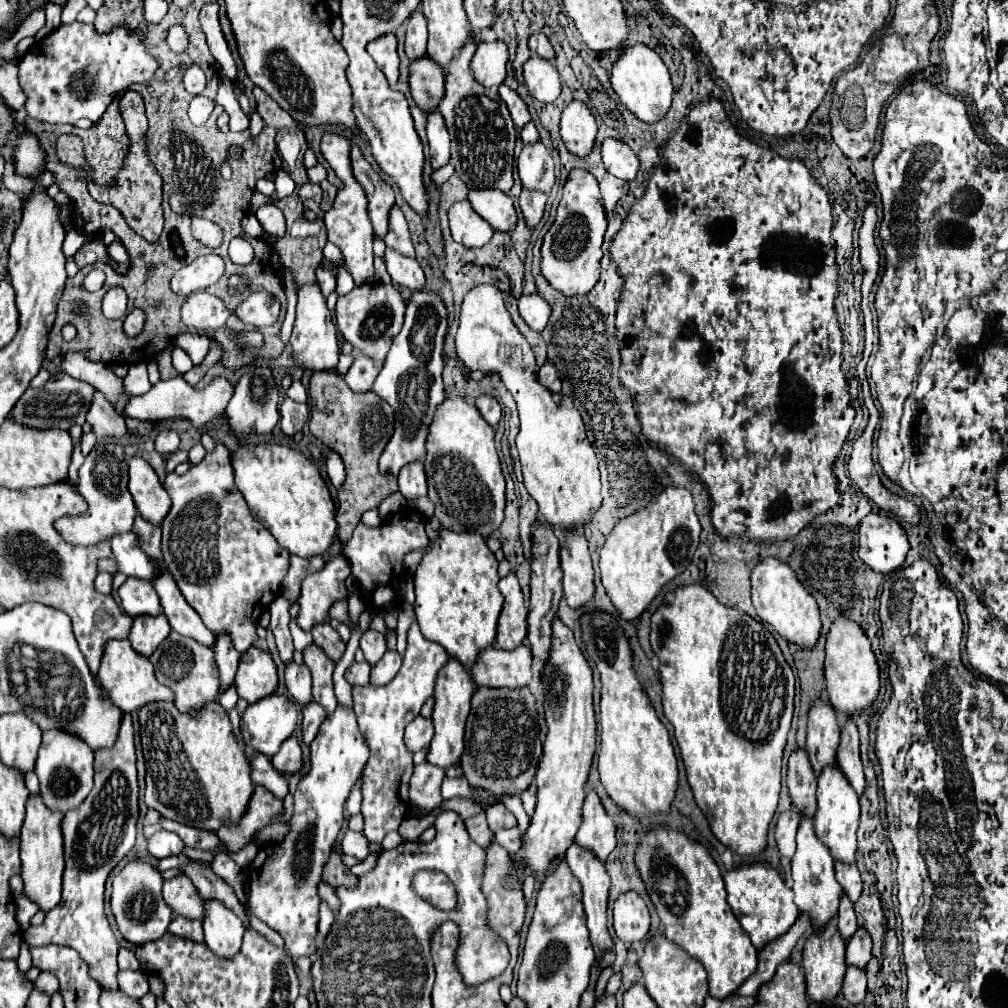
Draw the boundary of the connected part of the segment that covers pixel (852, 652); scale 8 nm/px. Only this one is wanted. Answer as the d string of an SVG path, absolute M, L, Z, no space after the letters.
M844 615L832 619L832 627L826 635L824 677L826 677L826 689L828 689L830 703L844 717L854 715L858 709L872 705L872 701L878 697L880 677L878 677L878 663L876 663L870 639L866 637L864 629L856 621Z

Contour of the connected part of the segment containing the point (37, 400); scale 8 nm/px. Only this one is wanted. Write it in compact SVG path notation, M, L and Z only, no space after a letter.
M56 373L52 375L44 387L40 389L26 389L26 393L16 401L14 409L10 411L10 417L26 427L32 429L64 429L68 431L72 425L84 425L86 413L92 399L92 385L72 379L70 375Z

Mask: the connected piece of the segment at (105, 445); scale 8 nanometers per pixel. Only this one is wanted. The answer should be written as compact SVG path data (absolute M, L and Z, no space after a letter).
M102 439L94 445L80 467L78 491L88 503L88 511L76 519L58 519L56 529L70 543L98 543L100 539L110 539L116 531L132 531L132 519L136 517L136 505L128 493L128 461L124 447L116 439Z

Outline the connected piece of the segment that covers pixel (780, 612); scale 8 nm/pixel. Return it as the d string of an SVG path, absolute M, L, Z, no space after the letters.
M766 557L756 563L750 579L752 579L752 603L758 611L758 617L774 625L774 629L790 643L796 643L804 649L816 645L822 627L818 603L814 595L808 593L806 587L800 583L794 569L778 557Z

